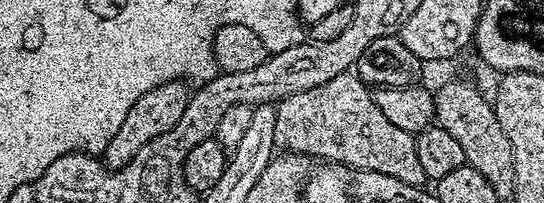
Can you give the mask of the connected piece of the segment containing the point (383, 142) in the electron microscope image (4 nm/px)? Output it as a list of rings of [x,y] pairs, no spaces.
[[[352,71],[331,78],[331,82],[323,82],[323,86],[315,86],[315,90],[303,90],[280,101],[273,143],[285,154],[318,156],[321,162],[387,174],[399,178],[399,182],[421,186],[427,180],[419,162],[414,133],[394,126],[379,111],[379,106],[375,106],[372,91]]]

